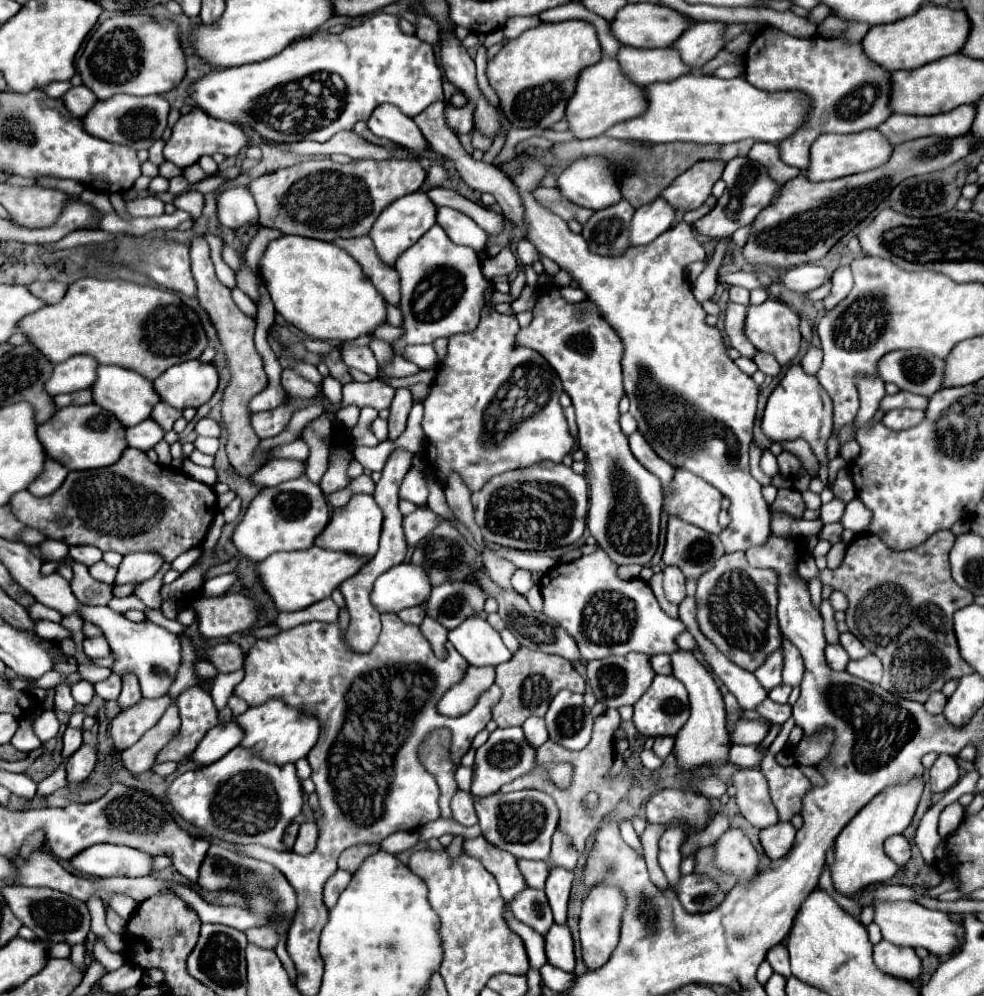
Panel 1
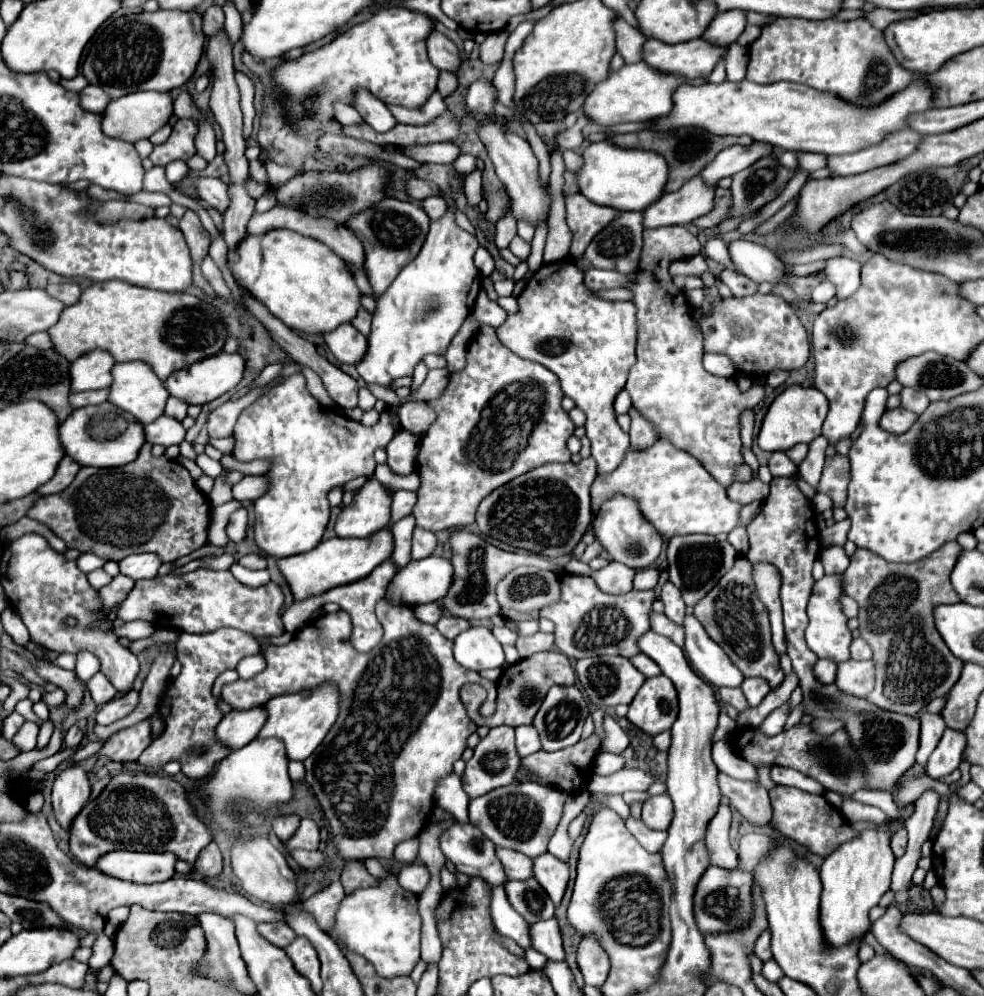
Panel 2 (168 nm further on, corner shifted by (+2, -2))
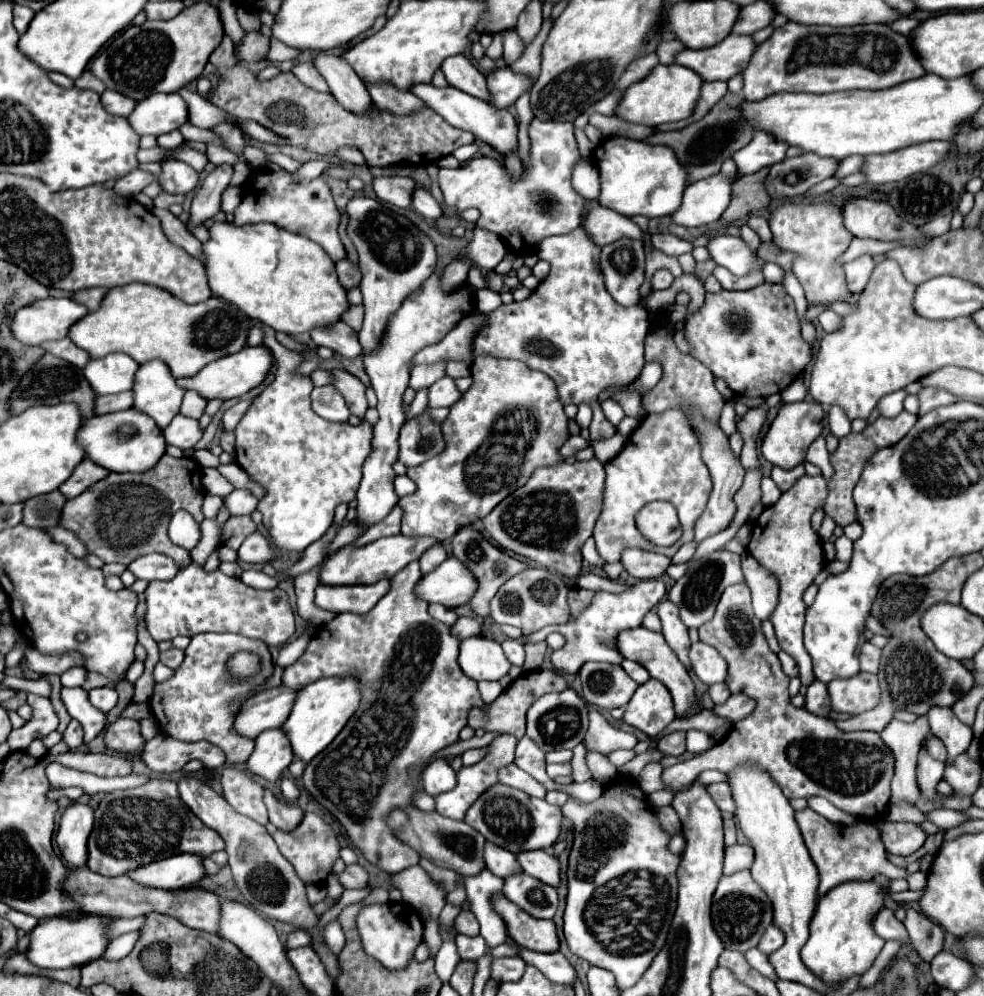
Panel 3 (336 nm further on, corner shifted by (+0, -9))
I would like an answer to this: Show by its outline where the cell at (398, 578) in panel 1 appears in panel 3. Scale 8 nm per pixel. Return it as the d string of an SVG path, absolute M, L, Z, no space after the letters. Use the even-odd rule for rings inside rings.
M449 557L437 569L419 579L415 595L427 603L441 603L453 609L469 603L475 589L477 581L471 571L455 557Z

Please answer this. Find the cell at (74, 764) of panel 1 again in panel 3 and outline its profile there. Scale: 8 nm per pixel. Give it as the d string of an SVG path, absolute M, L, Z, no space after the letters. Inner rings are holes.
M73 801L61 815L57 845L61 849L63 861L79 869L87 863L87 837L93 829L93 809L87 803Z

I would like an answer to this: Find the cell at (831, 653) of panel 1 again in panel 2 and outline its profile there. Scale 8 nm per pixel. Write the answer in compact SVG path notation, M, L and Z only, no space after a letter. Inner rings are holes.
M819 660L819 662L815 664L815 668L813 668L813 674L815 674L815 678L817 678L821 684L833 684L833 682L835 682L835 670L837 670L837 664Z

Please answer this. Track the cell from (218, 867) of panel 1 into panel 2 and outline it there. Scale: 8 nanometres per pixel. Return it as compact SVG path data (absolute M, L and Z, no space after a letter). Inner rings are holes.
M211 842L205 850L201 850L197 862L195 862L195 872L199 872L201 876L217 876L223 870L223 856L219 852L219 846L215 842Z

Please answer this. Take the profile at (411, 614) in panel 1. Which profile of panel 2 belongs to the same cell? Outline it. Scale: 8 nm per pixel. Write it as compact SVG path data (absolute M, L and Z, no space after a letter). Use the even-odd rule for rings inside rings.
M429 602L429 604L419 604L415 606L415 614L421 622L427 622L427 624L437 624L437 620L443 616L443 610L437 602Z

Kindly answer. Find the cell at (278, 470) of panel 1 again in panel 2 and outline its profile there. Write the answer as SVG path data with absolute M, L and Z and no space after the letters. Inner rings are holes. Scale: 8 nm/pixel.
M245 476L241 482L233 486L233 498L239 502L245 502L245 500L253 502L261 494L265 494L265 490L267 490L265 476Z

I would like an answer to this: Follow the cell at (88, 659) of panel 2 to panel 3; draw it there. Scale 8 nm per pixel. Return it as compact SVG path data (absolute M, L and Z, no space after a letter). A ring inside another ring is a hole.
M71 667L61 675L63 687L81 687L83 681L87 681L87 669L85 667Z

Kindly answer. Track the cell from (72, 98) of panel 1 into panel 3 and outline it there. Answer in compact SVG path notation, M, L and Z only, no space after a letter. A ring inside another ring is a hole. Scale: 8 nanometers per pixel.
M115 91L101 93L101 103L107 109L107 113L119 115L119 117L127 117L135 107L135 101L131 101L129 97L123 97L121 93L115 93Z

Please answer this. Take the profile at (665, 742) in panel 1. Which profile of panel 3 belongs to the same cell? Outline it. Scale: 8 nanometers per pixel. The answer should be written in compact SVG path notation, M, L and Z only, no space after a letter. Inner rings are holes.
M675 731L659 737L657 749L665 755L681 755L685 751L685 731Z

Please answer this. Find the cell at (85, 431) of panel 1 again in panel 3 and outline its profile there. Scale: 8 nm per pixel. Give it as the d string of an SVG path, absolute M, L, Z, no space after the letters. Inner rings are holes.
M135 409L83 419L77 433L77 441L83 447L87 459L115 473L143 473L161 459L167 447L161 429L155 425L155 421L151 421L151 417Z

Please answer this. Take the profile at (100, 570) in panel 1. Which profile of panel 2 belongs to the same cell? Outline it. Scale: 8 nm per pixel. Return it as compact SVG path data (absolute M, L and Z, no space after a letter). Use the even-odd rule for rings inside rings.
M95 570L95 572L91 572L91 574L87 574L87 578L89 578L89 582L91 582L91 586L93 588L103 588L103 586L107 586L113 578L105 572L105 570Z

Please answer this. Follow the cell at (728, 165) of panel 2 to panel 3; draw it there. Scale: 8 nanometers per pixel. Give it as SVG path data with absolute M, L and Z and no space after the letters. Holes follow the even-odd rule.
M757 131L755 137L751 139L751 143L745 145L743 149L739 149L739 153L735 153L733 161L737 165L739 175L751 175L763 167L771 167L771 165L783 161L785 151L787 151L785 143L775 141L771 135L767 135L763 131Z

